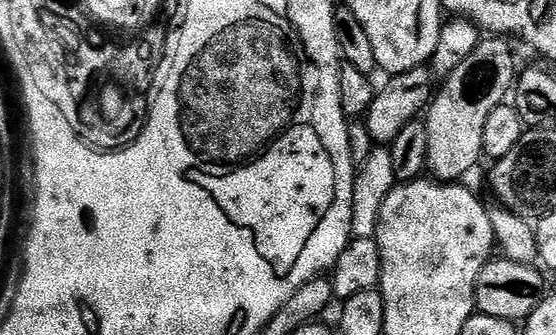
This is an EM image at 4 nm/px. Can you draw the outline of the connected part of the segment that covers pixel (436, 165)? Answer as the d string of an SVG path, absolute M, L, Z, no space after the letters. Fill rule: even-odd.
M484 38L472 50L472 55L450 76L441 81L425 113L428 130L429 175L438 180L462 180L481 160L484 160L484 125L488 114L496 110L511 95L516 83L514 52L502 38Z

